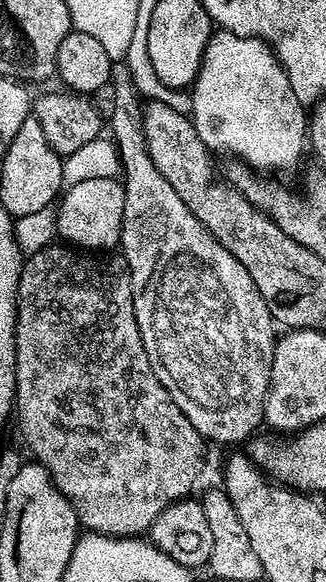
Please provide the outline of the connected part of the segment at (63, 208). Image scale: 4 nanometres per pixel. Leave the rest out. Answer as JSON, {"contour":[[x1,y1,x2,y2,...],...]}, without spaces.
{"contour":[[117,177,83,179,83,183,68,186,60,194,57,209,57,229,70,246,82,251,113,251,121,244,125,187]]}

